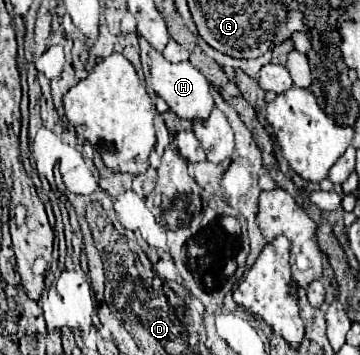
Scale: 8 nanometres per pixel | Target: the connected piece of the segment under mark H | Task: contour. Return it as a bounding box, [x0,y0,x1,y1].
[139,37,213,119]

